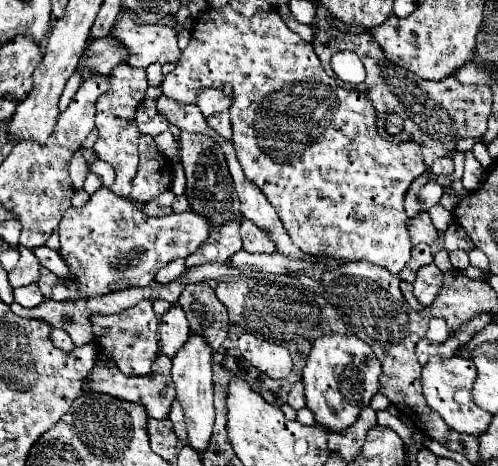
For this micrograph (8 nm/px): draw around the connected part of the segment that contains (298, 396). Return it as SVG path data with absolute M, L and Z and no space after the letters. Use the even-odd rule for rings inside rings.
M298 381L292 385L290 393L288 393L288 403L294 407L294 409L302 409L306 405L306 397L304 397L304 383Z

